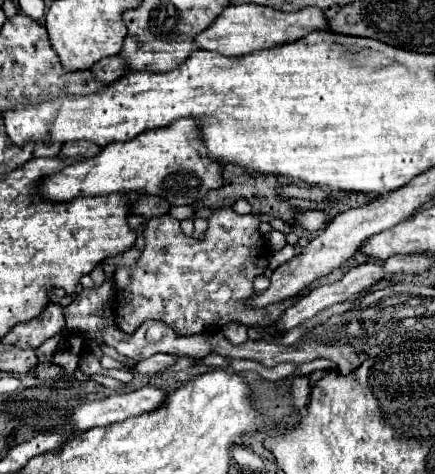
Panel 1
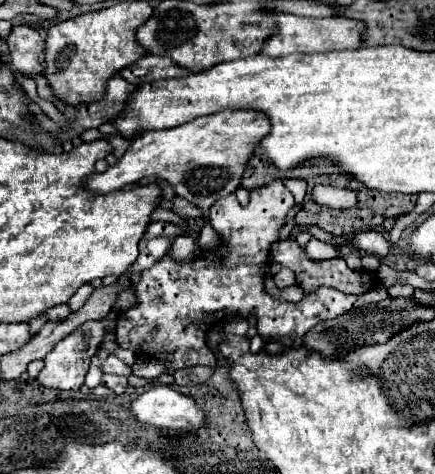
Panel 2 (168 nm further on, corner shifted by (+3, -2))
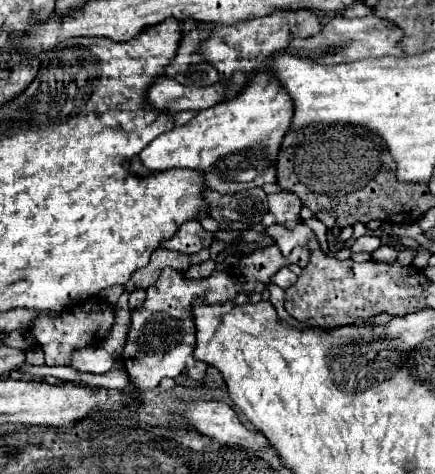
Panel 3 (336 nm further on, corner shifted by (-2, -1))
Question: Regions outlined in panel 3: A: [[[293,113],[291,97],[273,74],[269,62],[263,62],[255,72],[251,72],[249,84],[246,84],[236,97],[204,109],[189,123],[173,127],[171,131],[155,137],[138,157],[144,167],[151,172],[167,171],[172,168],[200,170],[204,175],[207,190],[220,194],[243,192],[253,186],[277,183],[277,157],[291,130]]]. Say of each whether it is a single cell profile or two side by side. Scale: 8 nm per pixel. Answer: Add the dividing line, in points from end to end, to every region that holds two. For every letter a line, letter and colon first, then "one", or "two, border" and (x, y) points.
A: one

